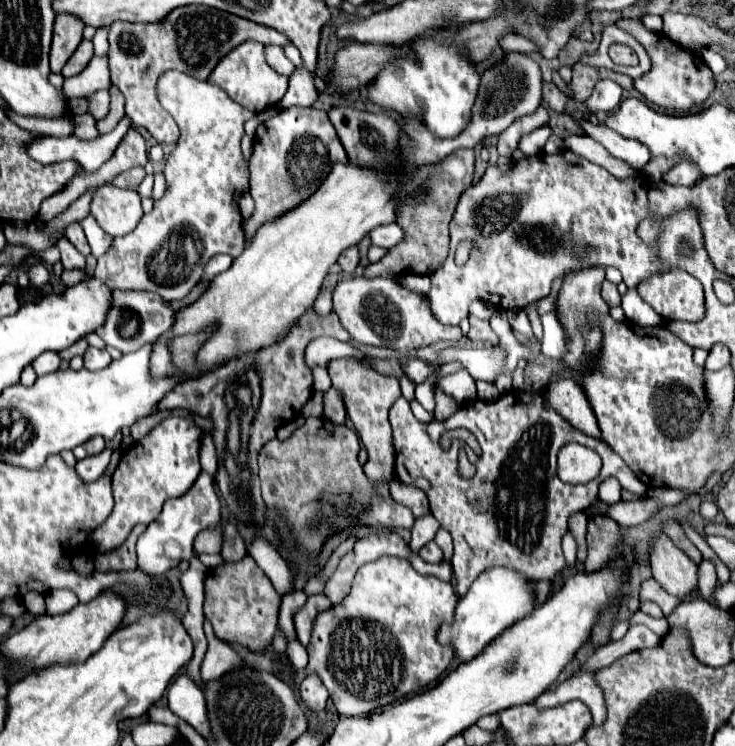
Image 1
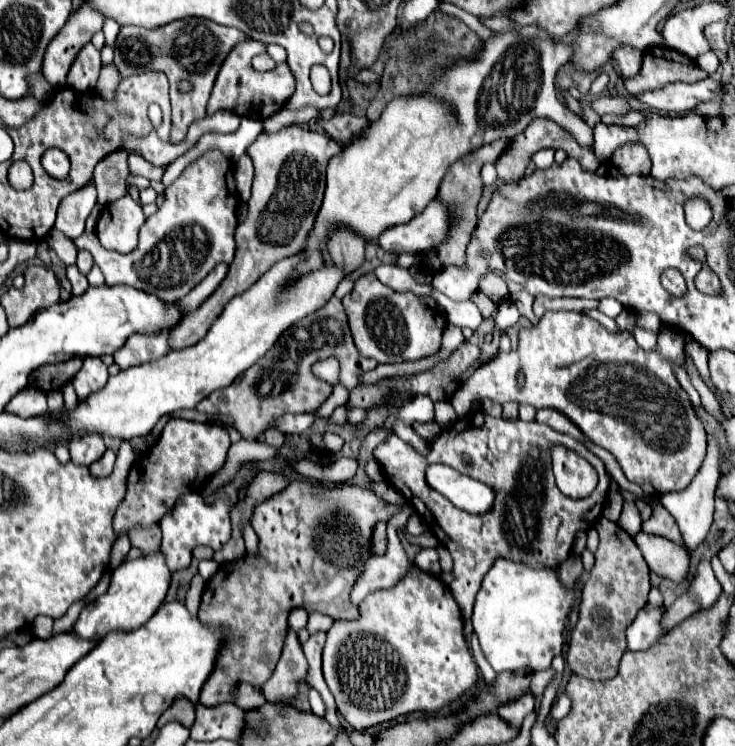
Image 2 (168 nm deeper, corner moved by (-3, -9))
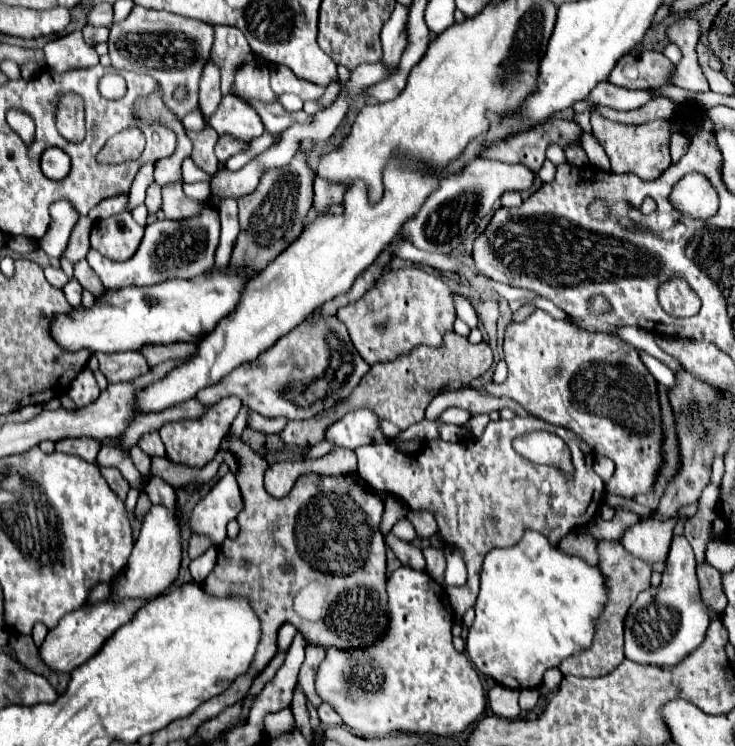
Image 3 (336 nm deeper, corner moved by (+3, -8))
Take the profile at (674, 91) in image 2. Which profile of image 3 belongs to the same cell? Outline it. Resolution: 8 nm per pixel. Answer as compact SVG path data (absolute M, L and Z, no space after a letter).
M604 80L590 92L590 98L574 104L574 112L576 114L586 112L588 106L608 106L612 110L634 110L644 106L648 100L650 100L648 90L628 90Z

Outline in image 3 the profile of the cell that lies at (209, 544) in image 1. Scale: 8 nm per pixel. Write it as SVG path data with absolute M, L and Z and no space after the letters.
M194 534L192 538L190 538L190 546L188 546L188 554L190 554L190 558L198 558L198 556L202 556L208 548L210 548L212 544L210 544L210 538L208 536L202 536L202 534Z

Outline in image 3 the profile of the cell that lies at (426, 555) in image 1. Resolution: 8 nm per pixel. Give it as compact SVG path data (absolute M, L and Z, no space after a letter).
M388 532L388 536L386 536L386 544L390 546L390 550L396 554L396 558L404 566L410 566L414 570L424 570L426 568L426 560L422 556L422 550L416 548L414 544L404 542L404 540L398 540L392 532Z

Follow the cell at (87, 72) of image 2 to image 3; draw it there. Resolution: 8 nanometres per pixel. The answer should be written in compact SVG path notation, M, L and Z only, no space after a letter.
M72 32L44 44L44 56L48 68L54 72L66 72L72 68L90 68L98 64L98 54L82 38L82 32Z

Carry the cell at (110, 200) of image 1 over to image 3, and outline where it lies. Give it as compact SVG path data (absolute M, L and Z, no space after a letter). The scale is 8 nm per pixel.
M120 212L116 216L110 216L94 224L90 234L90 244L102 256L114 262L122 262L134 256L142 236L144 236L144 228L140 228L132 220L130 212Z

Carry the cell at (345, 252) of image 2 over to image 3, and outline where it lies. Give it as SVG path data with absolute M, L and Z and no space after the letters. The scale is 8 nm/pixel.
M316 176L314 180L314 204L318 212L322 212L328 204L342 204L344 198L344 186L342 184L332 184L330 180Z

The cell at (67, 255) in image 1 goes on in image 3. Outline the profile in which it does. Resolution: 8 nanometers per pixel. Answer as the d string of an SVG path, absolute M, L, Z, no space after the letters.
M72 278L66 286L64 286L64 294L66 294L66 300L74 306L74 308L78 308L80 306L80 298L82 298L82 286L78 284L78 280L76 278Z

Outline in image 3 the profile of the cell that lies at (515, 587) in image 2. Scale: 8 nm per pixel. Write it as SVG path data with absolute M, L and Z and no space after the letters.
M526 532L518 544L510 548L496 548L484 558L480 594L474 606L476 618L466 638L468 656L474 666L496 684L514 690L538 688L546 670L556 668L562 660L590 648L606 602L608 586L598 566L590 566L580 556L562 552L540 532Z

